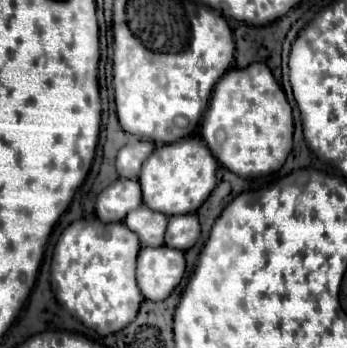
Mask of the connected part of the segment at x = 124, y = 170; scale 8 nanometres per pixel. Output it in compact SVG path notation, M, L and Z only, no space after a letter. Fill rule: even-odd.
M137 141L127 143L119 155L117 155L117 173L121 179L137 179L143 161L151 155L153 143L149 141Z

